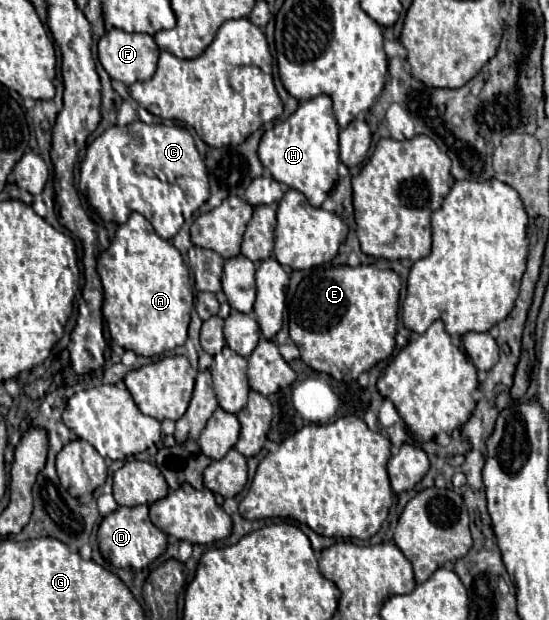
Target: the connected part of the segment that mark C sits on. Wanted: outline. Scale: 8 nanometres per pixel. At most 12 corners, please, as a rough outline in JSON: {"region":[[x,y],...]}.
{"region":[[139,119],[87,147],[103,221],[163,239],[209,199],[191,133]]}

